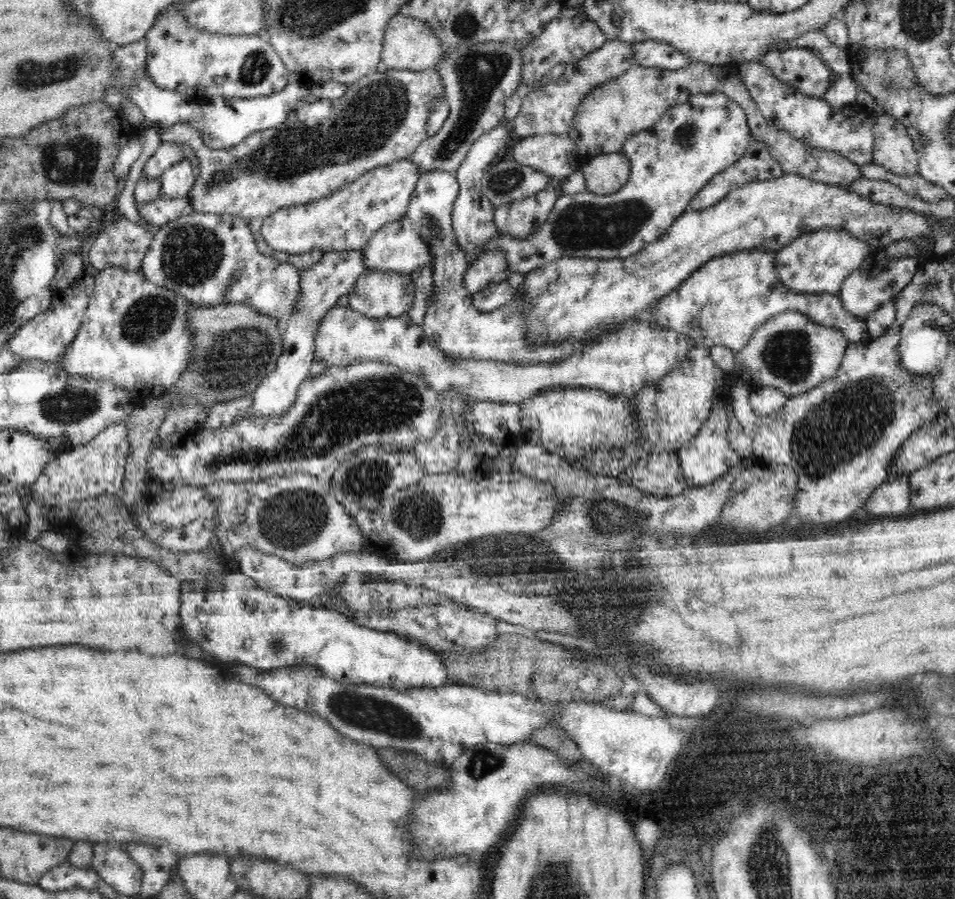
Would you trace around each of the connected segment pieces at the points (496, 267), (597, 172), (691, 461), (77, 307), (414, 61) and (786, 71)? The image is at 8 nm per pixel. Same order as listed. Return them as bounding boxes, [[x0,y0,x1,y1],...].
[[464,250,509,297],[581,151,630,196],[676,399,741,489],[7,272,94,362],[381,12,446,71],[753,47,832,99]]

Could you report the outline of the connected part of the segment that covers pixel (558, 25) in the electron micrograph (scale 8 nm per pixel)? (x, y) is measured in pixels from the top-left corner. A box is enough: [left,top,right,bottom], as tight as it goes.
[520,7,606,85]

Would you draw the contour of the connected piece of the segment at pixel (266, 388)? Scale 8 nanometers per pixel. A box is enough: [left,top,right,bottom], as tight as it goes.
[250,251,364,420]

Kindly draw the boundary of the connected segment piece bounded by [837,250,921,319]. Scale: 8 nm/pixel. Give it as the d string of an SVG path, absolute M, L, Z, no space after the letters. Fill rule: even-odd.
M872 250L870 256L848 275L837 294L848 314L865 318L869 312L876 310L883 302L894 300L902 289L913 279L919 257L900 257L888 259L884 250Z

